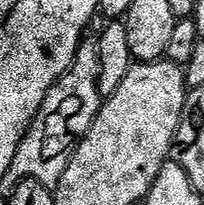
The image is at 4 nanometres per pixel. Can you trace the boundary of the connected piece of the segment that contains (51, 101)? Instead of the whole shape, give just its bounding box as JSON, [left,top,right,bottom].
[18,44,98,160]

